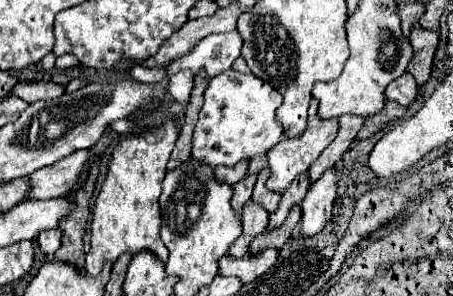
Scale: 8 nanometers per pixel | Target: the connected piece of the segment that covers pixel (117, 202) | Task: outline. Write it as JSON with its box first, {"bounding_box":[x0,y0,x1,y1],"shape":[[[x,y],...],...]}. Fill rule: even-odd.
{"bounding_box":[86,121,178,277],"shape":[[[174,121],[164,123],[140,137],[124,139],[112,153],[100,195],[96,197],[92,217],[92,243],[86,253],[86,271],[96,277],[104,263],[114,263],[122,253],[136,255],[140,251],[152,251],[160,261],[168,261],[168,249],[160,239],[160,189],[166,175],[166,163],[176,145],[178,125]]]}

